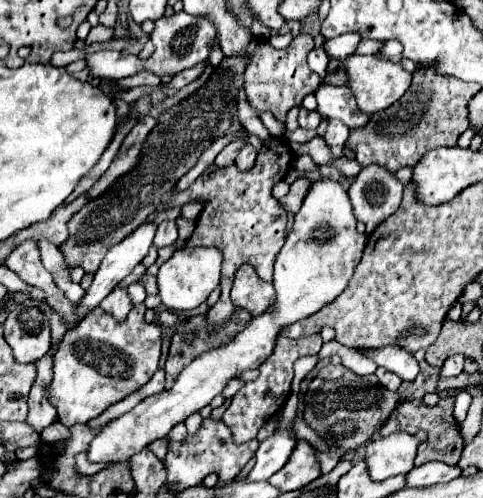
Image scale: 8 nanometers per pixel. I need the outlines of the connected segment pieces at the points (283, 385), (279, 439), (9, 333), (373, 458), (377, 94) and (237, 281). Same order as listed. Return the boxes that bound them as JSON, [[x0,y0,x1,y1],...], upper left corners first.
[[222,334,322,444],[244,430,296,482],[4,300,52,364],[364,434,420,480],[326,54,412,114],[230,264,276,318]]

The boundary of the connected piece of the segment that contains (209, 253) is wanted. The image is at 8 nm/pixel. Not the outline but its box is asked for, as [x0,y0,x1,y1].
[158,246,222,310]

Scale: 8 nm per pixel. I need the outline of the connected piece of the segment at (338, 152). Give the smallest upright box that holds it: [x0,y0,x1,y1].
[324,120,350,158]

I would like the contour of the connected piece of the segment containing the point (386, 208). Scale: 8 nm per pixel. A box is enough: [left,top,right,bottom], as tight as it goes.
[348,164,404,234]

